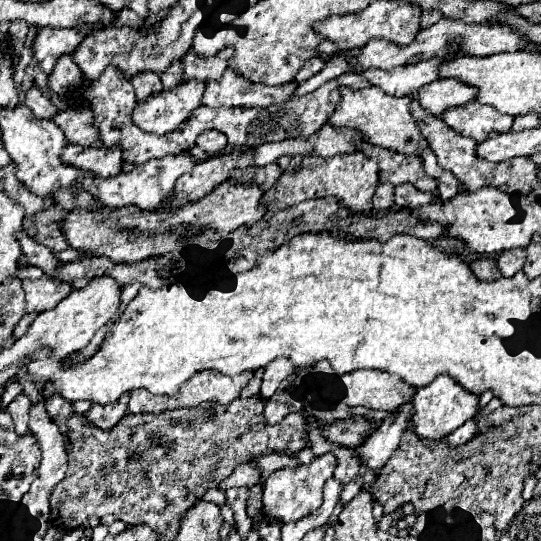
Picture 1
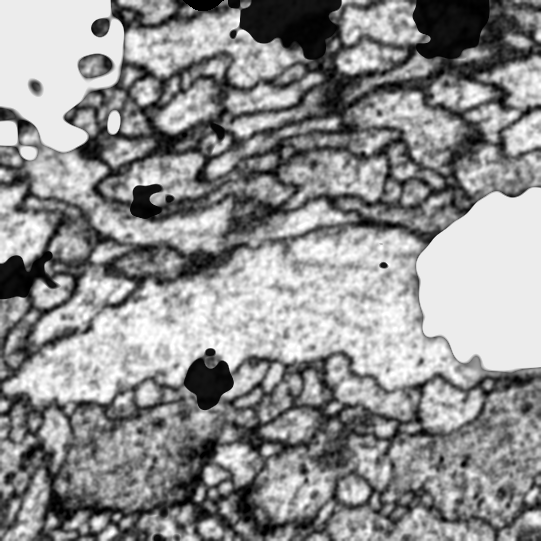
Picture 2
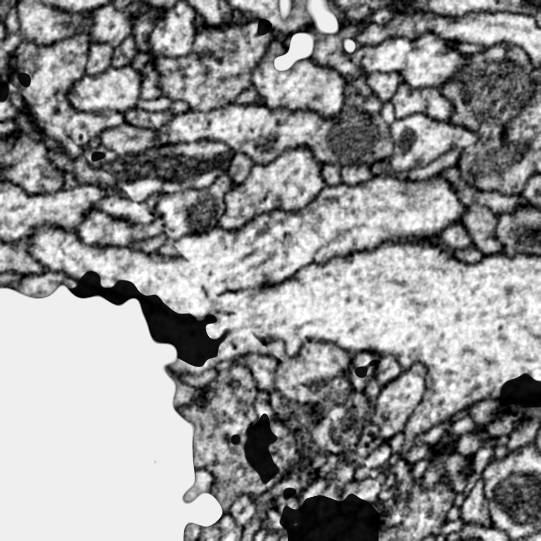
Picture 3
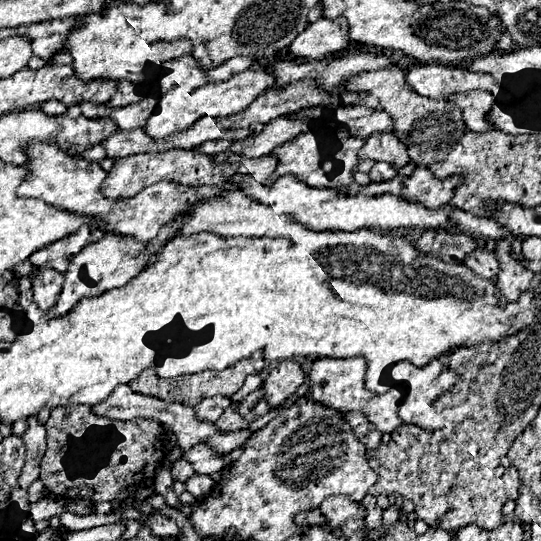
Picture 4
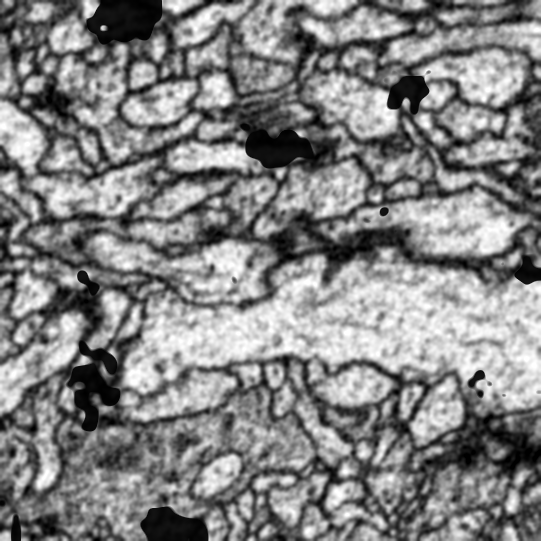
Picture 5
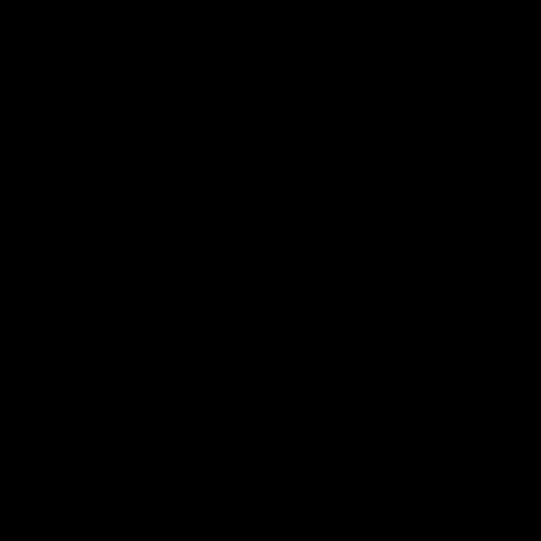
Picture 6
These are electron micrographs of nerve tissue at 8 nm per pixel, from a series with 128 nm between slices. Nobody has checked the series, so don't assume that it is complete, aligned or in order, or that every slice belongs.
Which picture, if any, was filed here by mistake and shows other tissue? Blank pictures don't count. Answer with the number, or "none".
none

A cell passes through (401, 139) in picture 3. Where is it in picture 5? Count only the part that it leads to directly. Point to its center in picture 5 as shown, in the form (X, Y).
(489, 149)

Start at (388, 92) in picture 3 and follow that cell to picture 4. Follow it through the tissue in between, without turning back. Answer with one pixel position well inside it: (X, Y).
(434, 81)

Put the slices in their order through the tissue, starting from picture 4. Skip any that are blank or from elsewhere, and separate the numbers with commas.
4, 2, 1, 5, 3

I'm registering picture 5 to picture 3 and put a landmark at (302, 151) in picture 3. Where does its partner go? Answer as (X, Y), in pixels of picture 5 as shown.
(342, 164)

